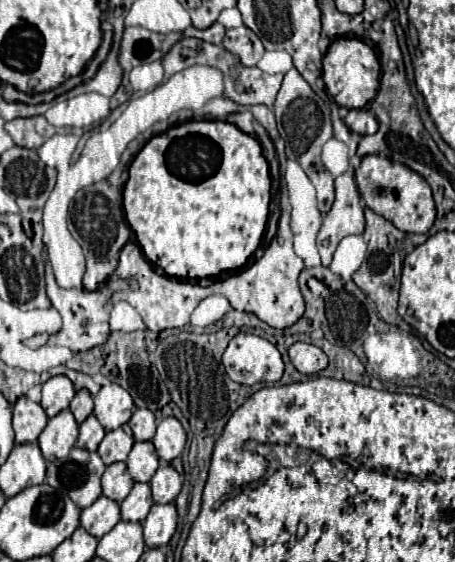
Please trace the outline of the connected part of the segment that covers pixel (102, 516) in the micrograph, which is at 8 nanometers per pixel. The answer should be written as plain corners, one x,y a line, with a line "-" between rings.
105,496
97,498
81,512
81,528
85,528
95,538
103,538
107,532
111,532
119,520
119,504

